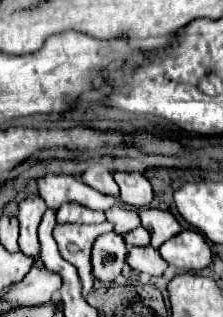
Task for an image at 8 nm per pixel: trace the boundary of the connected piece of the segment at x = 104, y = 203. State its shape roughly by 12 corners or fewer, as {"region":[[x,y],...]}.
{"region":[[70,175],[38,179],[38,195],[58,211],[82,203],[108,211],[118,199],[98,193]]}

